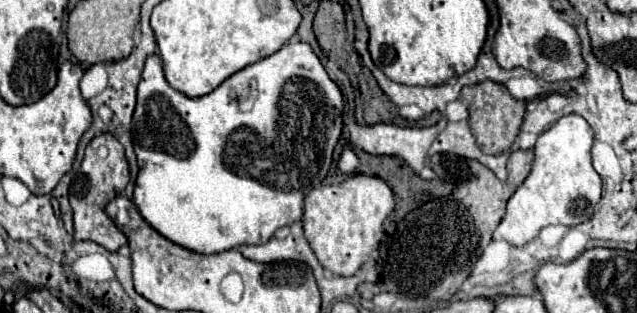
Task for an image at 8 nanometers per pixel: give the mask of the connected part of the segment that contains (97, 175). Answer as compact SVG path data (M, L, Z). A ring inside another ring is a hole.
M101 133L97 137L93 137L93 141L85 149L85 159L81 163L79 175L73 181L73 189L69 189L69 201L71 201L71 209L73 209L77 241L85 241L85 239L95 241L95 243L103 245L107 251L117 251L121 245L127 243L127 237L115 227L111 217L105 213L105 207L113 197L117 197L127 187L129 179L131 179L131 171L129 171L127 159L125 159L123 145L111 133L105 133L105 135ZM103 139L105 139L105 147L107 147L107 157L99 155L99 149L103 147Z

